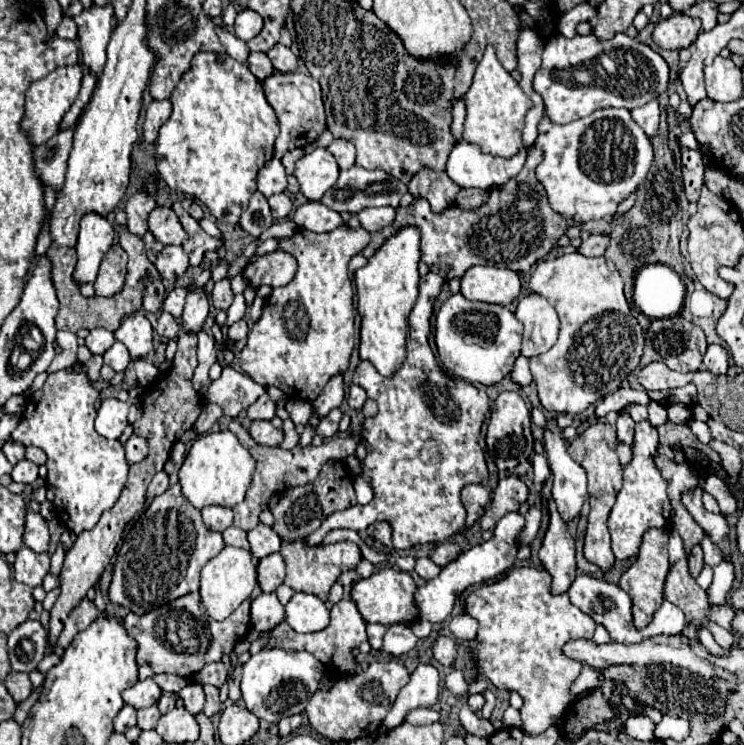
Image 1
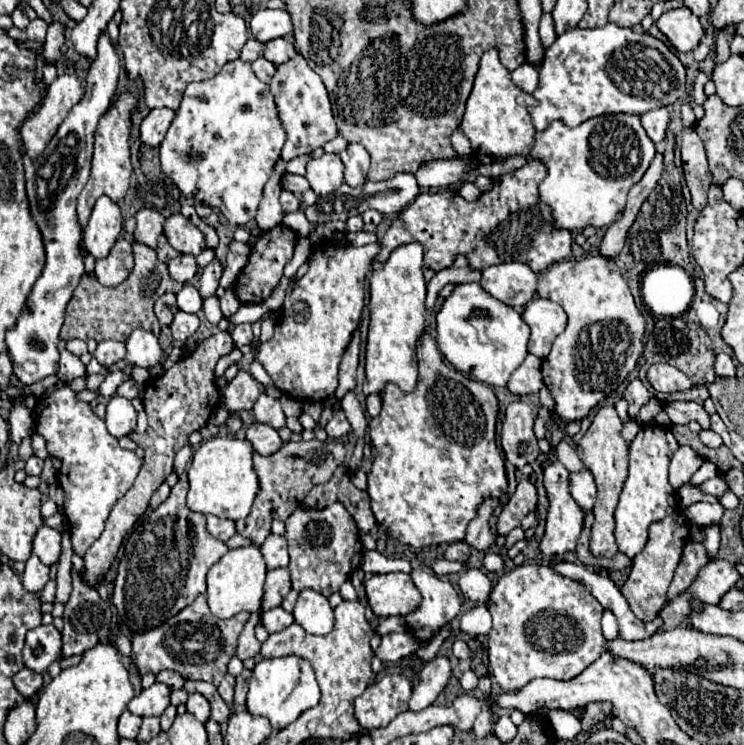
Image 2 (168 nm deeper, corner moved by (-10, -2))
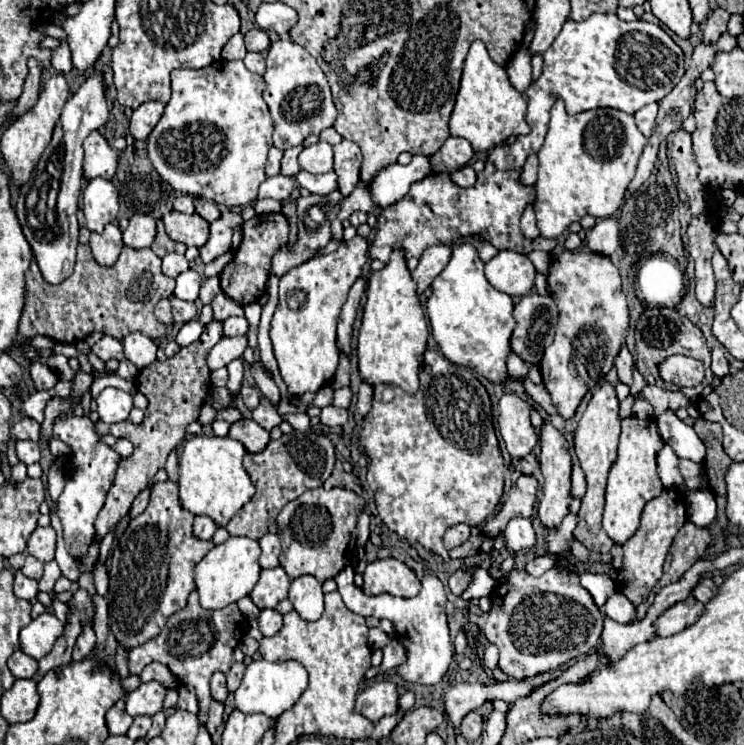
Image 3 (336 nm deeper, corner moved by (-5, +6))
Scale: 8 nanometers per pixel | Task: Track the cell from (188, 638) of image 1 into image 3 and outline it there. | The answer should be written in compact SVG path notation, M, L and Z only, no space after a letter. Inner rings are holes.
M192 592L188 596L188 604L182 612L174 614L162 634L158 638L152 638L150 642L136 646L130 650L128 666L130 674L140 674L142 668L150 662L162 662L170 668L174 678L190 688L198 698L198 724L206 724L208 720L208 708L210 708L210 678L214 672L228 672L232 666L232 652L238 646L246 632L246 618L238 610L236 604L230 604L222 610L204 610L198 602L198 592Z

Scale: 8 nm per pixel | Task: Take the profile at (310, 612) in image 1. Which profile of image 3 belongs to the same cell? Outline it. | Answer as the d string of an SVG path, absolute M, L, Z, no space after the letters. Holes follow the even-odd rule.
M310 574L298 576L298 578L292 580L288 600L292 602L294 610L308 622L318 620L322 616L322 612L324 612L322 584Z

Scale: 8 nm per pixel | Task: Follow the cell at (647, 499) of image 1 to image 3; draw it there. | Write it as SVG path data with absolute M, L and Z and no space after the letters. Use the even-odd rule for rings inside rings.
M634 416L622 420L618 456L608 474L606 506L604 506L604 530L616 544L624 544L638 530L644 504L650 498L656 498L664 490L658 470L656 470L656 456L658 456L658 450L662 448L662 444L664 442L658 432L656 420L652 420L652 418L638 420Z

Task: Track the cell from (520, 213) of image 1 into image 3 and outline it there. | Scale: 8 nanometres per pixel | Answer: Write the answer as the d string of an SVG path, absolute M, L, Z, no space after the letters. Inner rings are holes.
M486 162L486 168L478 174L478 180L470 188L462 188L452 182L450 174L428 174L410 186L410 192L396 204L382 210L376 224L376 236L370 244L370 258L388 262L392 250L402 250L406 260L410 256L420 258L426 246L450 244L464 234L482 234L498 250L516 250L528 254L532 250L552 252L556 240L534 238L526 240L520 232L520 216L528 202L534 202L534 186L518 182L520 170L500 172L494 164Z

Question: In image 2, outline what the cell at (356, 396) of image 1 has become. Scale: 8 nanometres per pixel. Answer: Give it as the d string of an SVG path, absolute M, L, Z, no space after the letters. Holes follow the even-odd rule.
M409 242L391 252L381 270L369 274L371 284L371 324L367 336L367 380L365 396L379 394L385 382L397 384L403 392L411 392L417 382L415 342L425 330L425 278L423 278L423 244Z

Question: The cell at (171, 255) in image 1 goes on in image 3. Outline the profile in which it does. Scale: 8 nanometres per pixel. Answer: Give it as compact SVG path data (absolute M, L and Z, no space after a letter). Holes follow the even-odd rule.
M166 254L162 258L162 272L170 278L176 278L180 272L188 270L188 260L182 254Z

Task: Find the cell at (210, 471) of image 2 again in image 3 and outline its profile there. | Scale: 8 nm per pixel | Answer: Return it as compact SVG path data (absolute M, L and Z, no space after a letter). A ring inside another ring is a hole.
M194 436L186 442L180 454L180 504L184 510L212 518L218 526L226 526L230 518L254 496L254 484L242 466L244 446L232 438L218 436Z

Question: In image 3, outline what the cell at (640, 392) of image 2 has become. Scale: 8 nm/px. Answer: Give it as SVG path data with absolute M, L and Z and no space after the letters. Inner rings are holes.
M626 344L620 348L614 364L616 364L616 368L618 368L618 378L620 378L624 384L632 384L632 366L634 366L634 360L632 360L632 354L628 352Z

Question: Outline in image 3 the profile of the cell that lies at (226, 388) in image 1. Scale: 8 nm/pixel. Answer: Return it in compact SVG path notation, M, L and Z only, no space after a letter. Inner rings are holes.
M242 386L240 396L242 396L242 400L244 400L244 404L246 404L248 410L254 410L258 406L258 402L260 402L258 390L256 388L250 388L250 386Z

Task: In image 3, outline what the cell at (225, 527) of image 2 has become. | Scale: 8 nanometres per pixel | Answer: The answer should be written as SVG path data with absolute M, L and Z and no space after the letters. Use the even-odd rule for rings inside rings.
M196 516L194 518L194 526L192 526L192 532L194 532L194 536L196 538L200 538L200 540L210 540L212 538L212 534L216 532L216 524L214 524L214 520L212 518L206 518L206 516Z

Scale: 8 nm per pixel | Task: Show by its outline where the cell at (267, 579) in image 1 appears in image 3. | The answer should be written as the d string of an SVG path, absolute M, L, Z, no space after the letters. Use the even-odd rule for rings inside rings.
M278 566L272 570L262 570L250 598L258 608L276 608L276 604L288 596L288 586L290 578L284 568Z

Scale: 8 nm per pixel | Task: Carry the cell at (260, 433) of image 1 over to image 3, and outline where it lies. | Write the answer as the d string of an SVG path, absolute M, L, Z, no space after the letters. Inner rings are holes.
M238 420L230 426L230 432L228 432L230 438L238 440L244 444L246 452L250 454L256 454L256 452L262 452L266 448L266 444L270 442L270 434L268 430L264 430L258 422L254 420Z

